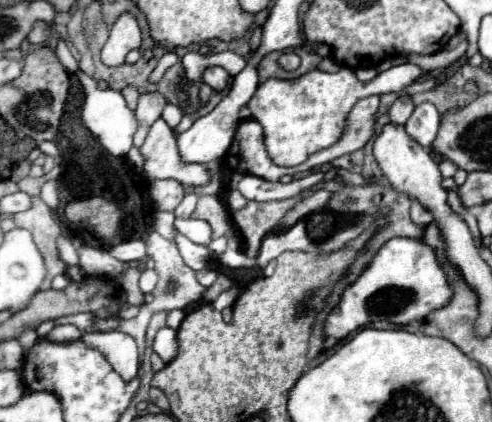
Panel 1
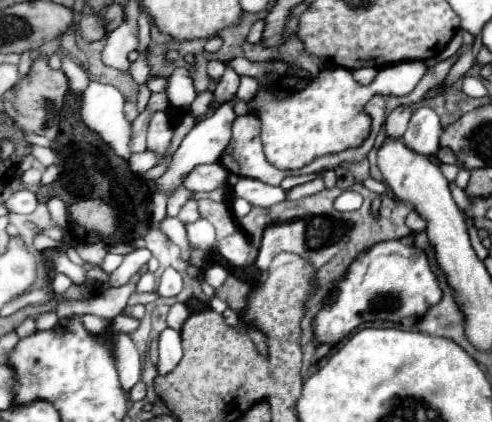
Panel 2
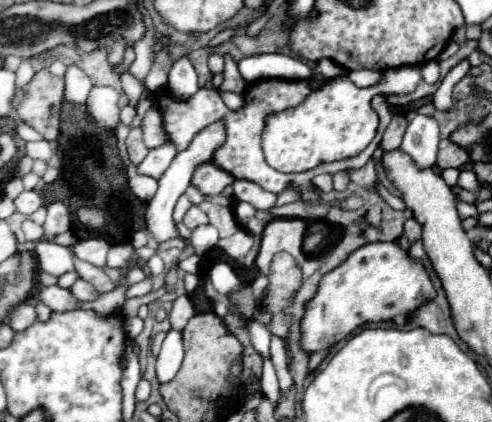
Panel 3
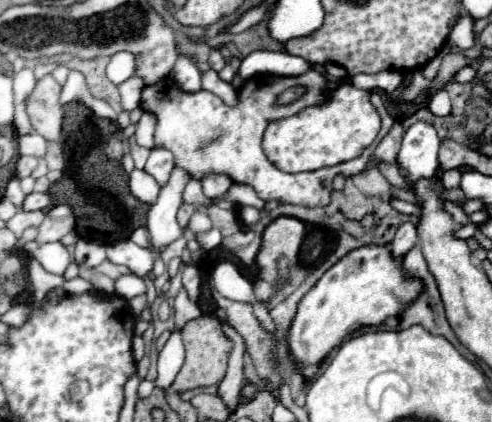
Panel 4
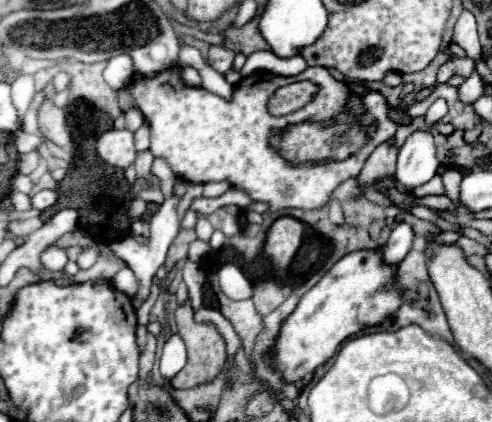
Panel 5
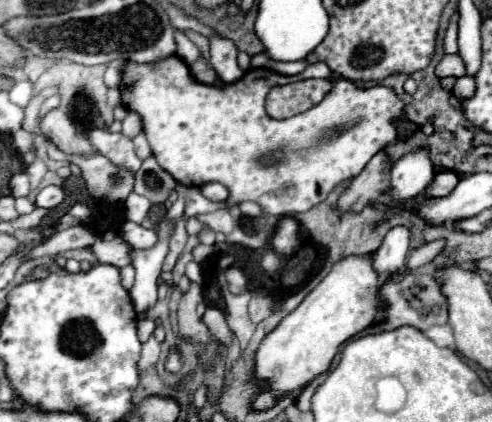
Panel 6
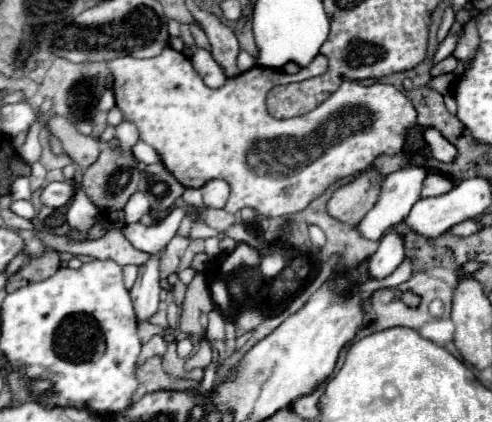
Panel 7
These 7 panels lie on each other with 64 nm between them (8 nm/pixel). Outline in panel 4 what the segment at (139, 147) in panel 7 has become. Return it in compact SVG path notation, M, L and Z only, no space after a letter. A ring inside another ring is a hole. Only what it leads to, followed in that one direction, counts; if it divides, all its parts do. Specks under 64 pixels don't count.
M144 112L138 126L136 126L136 144L144 146L144 148L154 148L154 124L156 120L152 120L152 114Z

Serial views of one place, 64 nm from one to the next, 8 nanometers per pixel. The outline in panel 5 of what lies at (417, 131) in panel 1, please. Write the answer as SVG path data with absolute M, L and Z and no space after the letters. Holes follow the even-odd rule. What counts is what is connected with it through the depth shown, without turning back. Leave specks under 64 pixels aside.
M414 132L398 152L396 164L396 182L414 190L420 184L426 184L438 172L436 146L430 132Z

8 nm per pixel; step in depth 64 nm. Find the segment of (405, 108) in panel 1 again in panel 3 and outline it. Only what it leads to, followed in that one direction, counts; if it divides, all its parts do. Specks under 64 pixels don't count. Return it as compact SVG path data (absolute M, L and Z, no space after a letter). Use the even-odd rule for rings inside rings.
M394 116L392 122L388 124L386 132L384 132L384 138L382 138L382 142L380 142L380 148L382 148L384 152L398 150L400 142L402 142L402 136L404 136L404 132L406 132L406 126L408 126L408 122L406 122L404 116Z

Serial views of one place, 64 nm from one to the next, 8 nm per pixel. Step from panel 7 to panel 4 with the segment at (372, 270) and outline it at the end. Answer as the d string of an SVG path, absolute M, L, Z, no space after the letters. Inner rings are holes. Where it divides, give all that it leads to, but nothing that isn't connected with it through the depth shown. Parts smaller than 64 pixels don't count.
M404 222L404 224L396 230L392 242L388 244L388 250L390 250L390 254L392 254L394 260L402 260L402 258L406 256L406 252L408 252L414 244L416 244L416 226L414 226L412 222Z

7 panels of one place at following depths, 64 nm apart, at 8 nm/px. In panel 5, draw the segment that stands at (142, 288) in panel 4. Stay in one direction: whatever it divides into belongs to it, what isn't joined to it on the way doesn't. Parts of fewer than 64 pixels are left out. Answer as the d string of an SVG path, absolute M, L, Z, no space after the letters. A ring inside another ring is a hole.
M128 266L122 268L112 280L114 280L114 286L118 290L122 290L124 294L128 294L128 296L136 294L136 276L134 276L134 272Z

